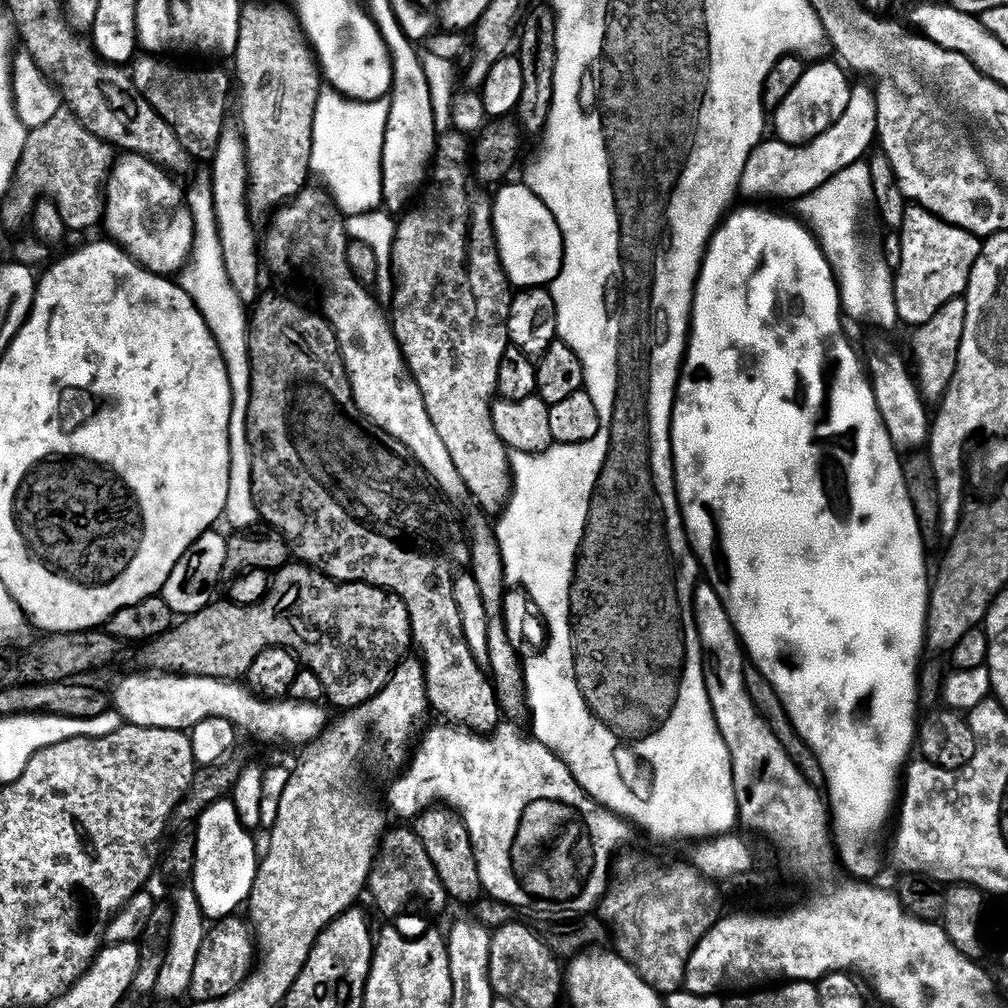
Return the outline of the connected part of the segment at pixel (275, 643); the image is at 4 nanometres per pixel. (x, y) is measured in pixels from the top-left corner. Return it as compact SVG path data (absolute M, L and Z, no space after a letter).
M289 562L275 573L268 595L260 603L225 603L209 604L198 614L181 619L171 631L149 643L145 647L149 648L144 652L143 667L236 682L249 675L258 656L267 648L289 649L305 669L313 671L321 679L328 704L353 710L374 699L388 685L394 670L414 648L408 607L395 592L375 588L373 584L342 584L299 562Z

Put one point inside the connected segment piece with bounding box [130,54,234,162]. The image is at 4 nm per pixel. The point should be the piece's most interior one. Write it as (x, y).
(194, 101)

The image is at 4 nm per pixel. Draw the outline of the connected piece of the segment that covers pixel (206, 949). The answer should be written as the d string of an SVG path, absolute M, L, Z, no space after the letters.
M229 918L213 923L207 929L201 950L198 951L198 960L195 963L190 989L193 1001L199 1005L202 1002L221 1000L234 990L238 990L251 976L257 956L258 944L247 919Z

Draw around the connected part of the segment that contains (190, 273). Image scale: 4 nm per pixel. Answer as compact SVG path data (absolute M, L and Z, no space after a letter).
M211 187L190 189L186 192L186 203L196 223L196 240L192 244L192 255L179 273L178 283L186 290L186 294L190 294L190 298L196 303L196 309L202 314L206 326L218 342L232 383L232 408L248 412L252 393L252 359L248 349L250 312L245 301L238 298L234 286L230 286L226 264L222 262L222 242L218 238L218 222Z

